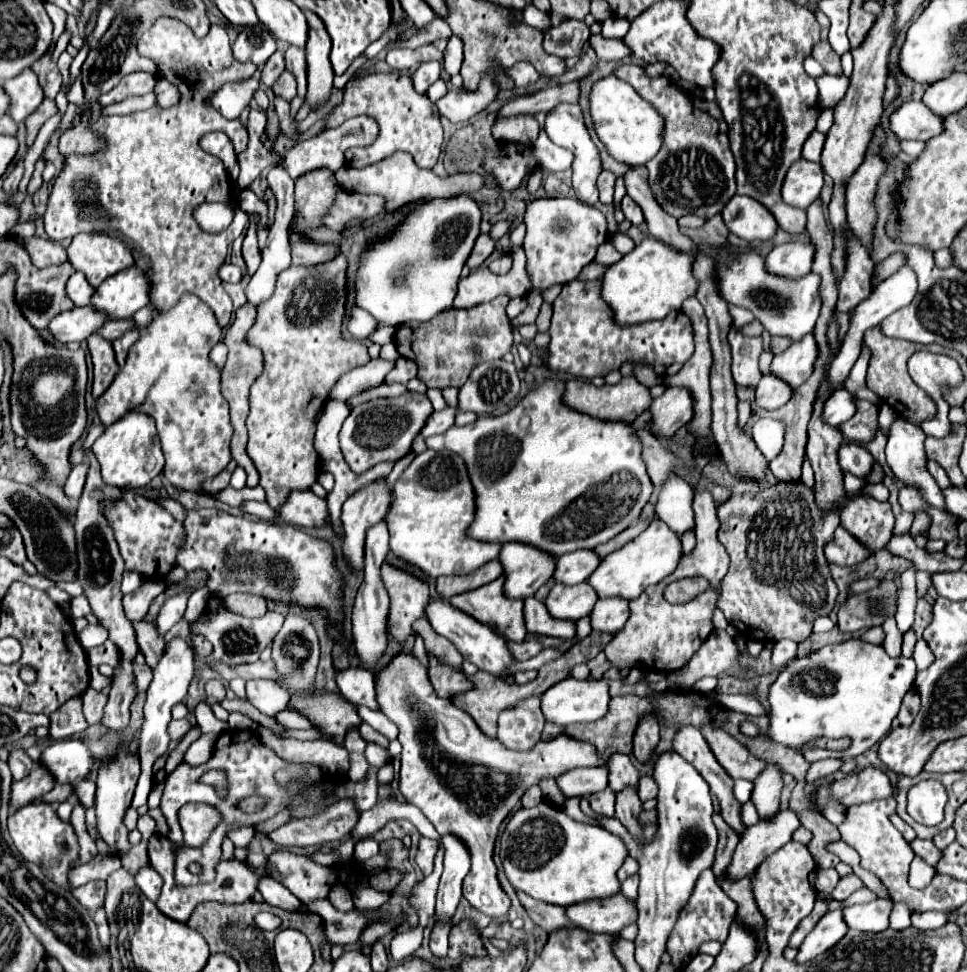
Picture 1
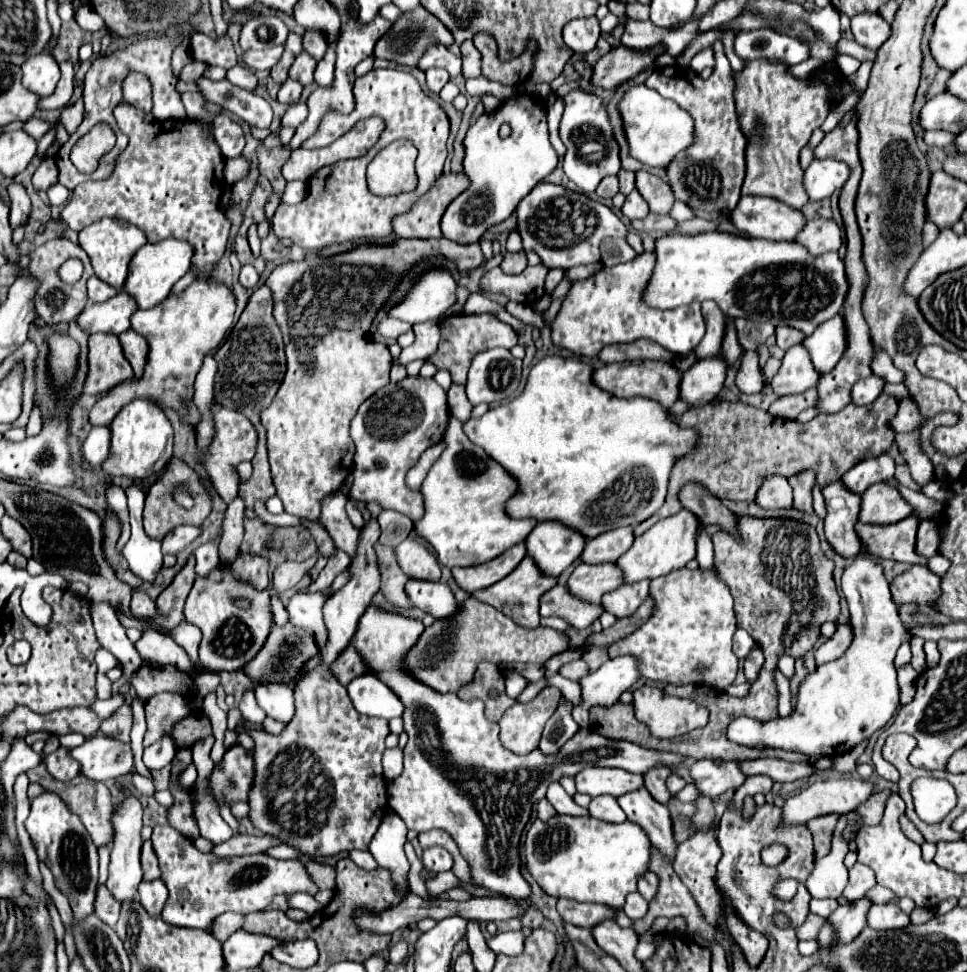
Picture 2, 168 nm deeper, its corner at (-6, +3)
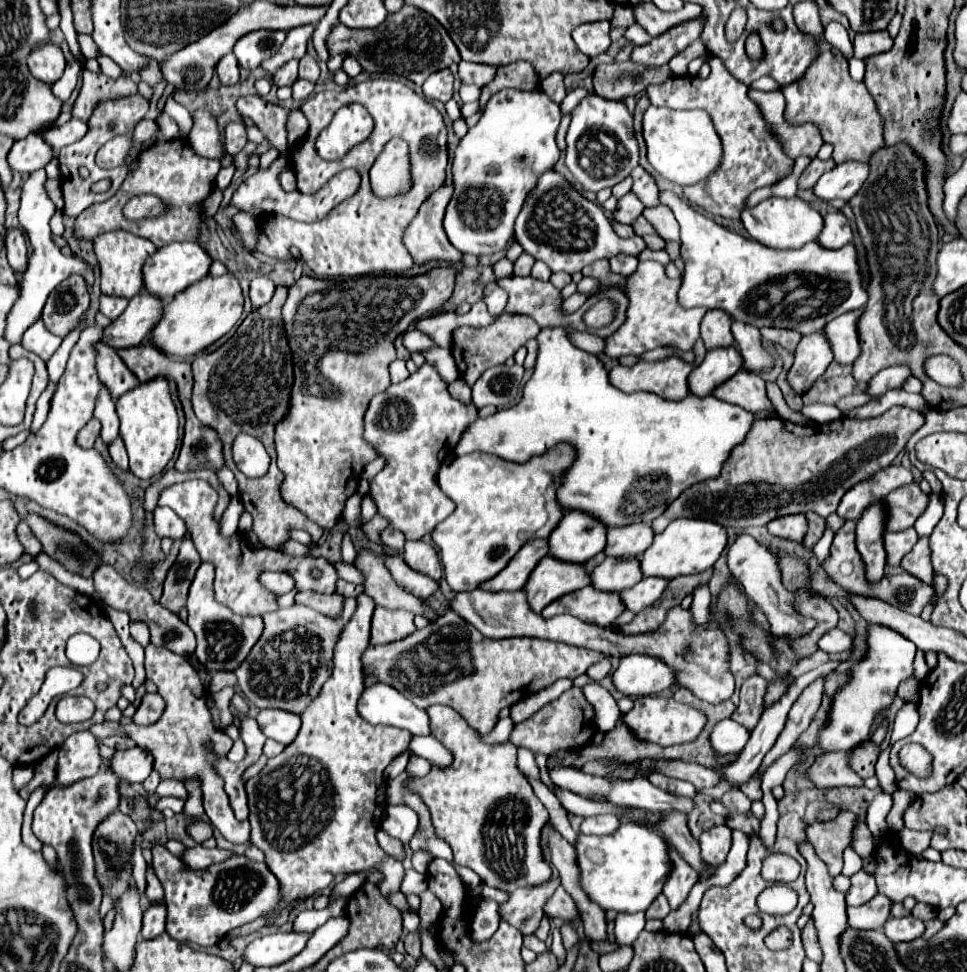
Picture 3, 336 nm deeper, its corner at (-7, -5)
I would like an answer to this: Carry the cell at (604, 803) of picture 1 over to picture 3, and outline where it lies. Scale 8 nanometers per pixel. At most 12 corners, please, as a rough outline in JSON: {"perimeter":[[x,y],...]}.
{"perimeter":[[613,814],[585,818],[581,832],[613,834],[619,820]]}

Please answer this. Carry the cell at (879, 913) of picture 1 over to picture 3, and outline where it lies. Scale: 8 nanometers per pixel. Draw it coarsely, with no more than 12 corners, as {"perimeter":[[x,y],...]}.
{"perimeter":[[915,916],[889,918],[883,932],[891,942],[909,942],[925,932]]}

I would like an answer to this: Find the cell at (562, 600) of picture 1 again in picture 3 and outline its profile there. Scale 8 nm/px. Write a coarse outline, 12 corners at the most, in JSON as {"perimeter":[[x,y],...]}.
{"perimeter":[[605,558],[591,586],[621,592],[643,574],[639,558]]}

